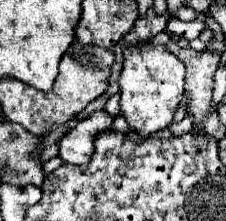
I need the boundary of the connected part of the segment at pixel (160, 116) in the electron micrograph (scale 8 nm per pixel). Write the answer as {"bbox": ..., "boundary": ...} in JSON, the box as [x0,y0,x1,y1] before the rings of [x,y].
{"bbox":[120,45,184,139],"boundary":[[[164,45],[142,47],[142,51],[126,51],[126,63],[120,75],[120,109],[132,131],[142,139],[166,129],[174,121],[174,113],[184,93],[184,63],[178,61]]]}

